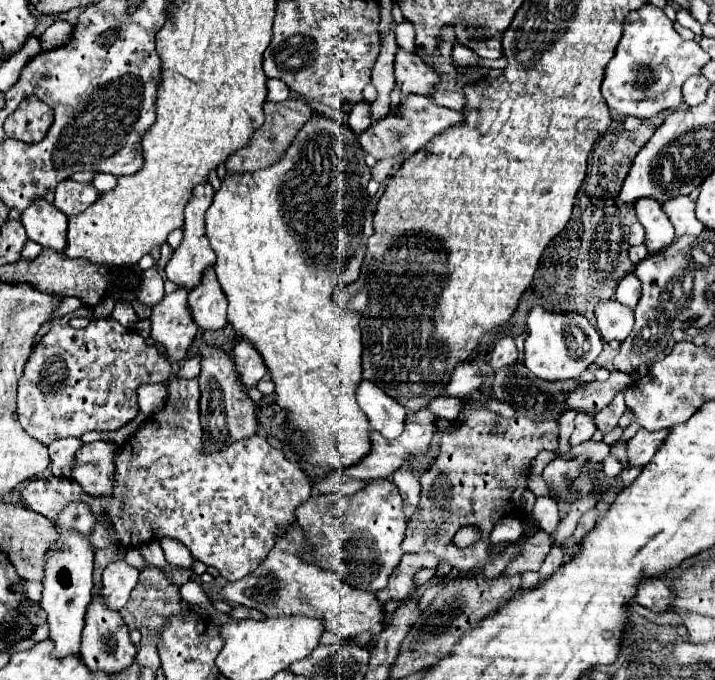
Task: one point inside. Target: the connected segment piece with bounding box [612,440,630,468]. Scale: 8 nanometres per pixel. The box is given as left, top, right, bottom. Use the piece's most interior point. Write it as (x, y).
(619, 449)

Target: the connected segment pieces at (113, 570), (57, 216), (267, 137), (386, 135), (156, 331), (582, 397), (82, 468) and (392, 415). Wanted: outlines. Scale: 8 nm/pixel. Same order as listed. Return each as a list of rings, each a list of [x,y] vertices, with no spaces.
[[[124,558],[110,562],[102,574],[102,594],[106,598],[106,604],[110,608],[120,610],[128,602],[132,590],[136,588],[138,576],[140,570],[130,566]]]
[[[38,198],[22,212],[26,236],[44,248],[66,248],[66,216],[52,202]]]
[[[286,100],[286,102],[266,102],[264,104],[264,124],[250,136],[248,144],[240,150],[236,150],[232,156],[228,156],[226,162],[226,170],[228,172],[244,172],[244,170],[256,170],[256,168],[266,168],[268,164],[274,164],[278,160],[278,156],[282,156],[290,144],[290,140],[294,140],[296,132],[300,126],[304,126],[304,122],[308,120],[308,116],[312,116],[314,110],[304,102],[304,100]]]
[[[410,94],[398,106],[398,110],[390,110],[384,118],[372,122],[370,128],[366,128],[358,136],[358,140],[360,140],[360,146],[368,154],[372,154],[376,160],[384,160],[384,158],[402,158],[402,160],[408,160],[428,140],[432,140],[438,132],[444,132],[446,128],[450,128],[452,124],[458,124],[460,120],[462,120],[462,114],[460,112],[448,110],[448,108],[442,108],[442,106],[436,106],[426,96]]]
[[[180,286],[172,294],[166,294],[152,308],[150,324],[152,338],[166,348],[170,360],[182,360],[198,332],[192,310],[188,306],[188,288]]]
[[[612,370],[610,378],[604,382],[588,382],[576,390],[572,390],[568,394],[568,408],[578,408],[578,410],[586,410],[586,408],[606,408],[612,398],[616,396],[618,390],[622,390],[624,386],[628,386],[632,382],[630,376]]]
[[[92,442],[84,444],[80,448],[80,456],[76,456],[76,472],[74,480],[80,482],[80,486],[90,496],[106,498],[114,490],[114,474],[116,464],[114,456],[118,454],[118,446],[114,442]]]
[[[362,378],[356,388],[356,400],[368,416],[372,430],[378,430],[384,438],[400,436],[408,412],[402,404],[392,400],[382,388],[366,378]]]

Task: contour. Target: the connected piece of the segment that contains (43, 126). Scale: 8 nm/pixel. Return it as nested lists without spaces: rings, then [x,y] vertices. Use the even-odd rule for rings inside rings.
[[[28,96],[8,116],[4,130],[8,136],[16,140],[22,140],[26,144],[36,144],[46,136],[52,122],[54,122],[52,108],[46,102],[36,100],[36,96]]]

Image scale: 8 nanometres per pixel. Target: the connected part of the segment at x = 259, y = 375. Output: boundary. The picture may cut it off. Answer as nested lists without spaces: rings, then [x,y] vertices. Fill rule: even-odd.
[[[244,338],[234,346],[234,362],[236,362],[238,374],[242,376],[242,384],[248,388],[256,386],[268,372],[264,358],[256,350],[256,346]]]

